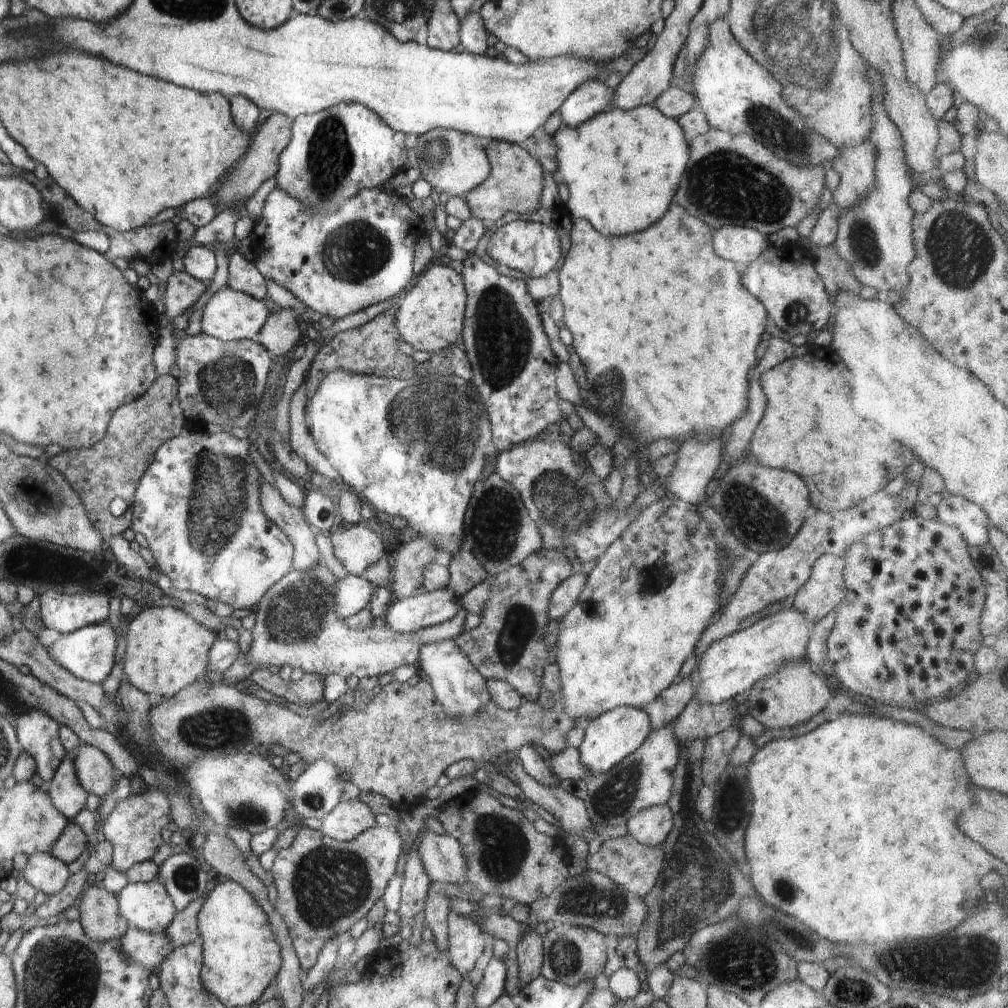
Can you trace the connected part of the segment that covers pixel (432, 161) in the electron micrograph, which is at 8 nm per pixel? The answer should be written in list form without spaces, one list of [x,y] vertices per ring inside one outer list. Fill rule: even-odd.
[[[435,128],[419,136],[410,161],[415,167],[420,167],[420,178],[426,180],[432,190],[436,190],[438,194],[449,194],[450,197],[464,197],[464,194],[482,184],[490,172],[482,140],[478,136],[454,129]]]

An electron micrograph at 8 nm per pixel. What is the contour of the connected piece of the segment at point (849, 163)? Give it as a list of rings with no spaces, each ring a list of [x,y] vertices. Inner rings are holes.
[[[866,141],[852,148],[839,148],[838,158],[832,161],[840,176],[837,189],[832,192],[833,204],[842,210],[854,208],[874,188],[876,146]]]

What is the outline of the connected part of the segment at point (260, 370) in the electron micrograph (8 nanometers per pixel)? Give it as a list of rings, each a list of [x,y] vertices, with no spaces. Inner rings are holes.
[[[200,333],[197,336],[186,336],[178,340],[176,346],[176,365],[180,370],[178,376],[178,400],[185,420],[195,422],[200,426],[209,422],[222,426],[224,430],[229,430],[232,426],[240,428],[250,427],[254,415],[259,409],[259,400],[264,394],[266,378],[270,371],[272,358],[271,353],[257,341],[248,339],[239,341],[223,341],[207,334]]]

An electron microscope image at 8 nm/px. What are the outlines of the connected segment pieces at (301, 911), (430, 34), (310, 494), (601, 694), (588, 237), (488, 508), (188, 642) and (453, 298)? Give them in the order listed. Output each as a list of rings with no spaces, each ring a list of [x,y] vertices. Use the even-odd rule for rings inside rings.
[[[379,825],[365,830],[362,832],[362,834],[356,836],[356,838],[346,842],[337,841],[336,839],[330,838],[330,836],[322,834],[322,832],[317,831],[316,829],[310,829],[310,827],[306,826],[305,828],[300,829],[298,834],[294,836],[294,842],[292,842],[292,846],[278,850],[278,854],[276,854],[276,858],[274,858],[274,865],[272,866],[272,869],[269,870],[272,878],[274,878],[274,884],[276,884],[277,890],[275,908],[288,926],[290,935],[293,938],[292,944],[303,971],[311,969],[314,964],[316,964],[318,955],[320,954],[322,948],[326,946],[326,942],[328,942],[328,940],[334,938],[334,936],[341,937],[349,933],[350,927],[353,924],[356,924],[356,922],[358,922],[358,920],[361,918],[366,917],[370,908],[376,904],[378,899],[382,898],[384,890],[386,890],[386,886],[388,886],[388,882],[390,882],[390,879],[395,876],[398,856],[400,856],[402,851],[402,838],[400,838],[398,830],[394,828],[394,826]]]
[[[432,10],[426,24],[426,45],[430,48],[450,51],[460,43],[461,24],[453,12]]]
[[[307,490],[305,501],[301,508],[306,522],[314,531],[326,534],[337,527],[339,521],[339,505],[336,506],[328,494],[320,490]]]
[[[662,497],[654,501],[649,506],[640,510],[640,514],[634,518],[634,522],[622,532],[620,536],[610,546],[608,550],[600,556],[596,567],[589,573],[586,584],[574,604],[574,608],[553,624],[558,629],[558,652],[556,652],[556,664],[560,668],[560,684],[562,690],[557,693],[557,697],[562,700],[564,714],[575,720],[580,720],[583,724],[594,720],[618,706],[644,709],[647,707],[664,689],[672,686],[679,679],[680,668],[682,664],[690,657],[698,642],[700,642],[702,633],[711,623],[713,618],[721,611],[722,604],[722,568],[720,562],[722,554],[718,552],[718,544],[714,536],[710,534],[712,530],[700,516],[701,507],[684,502],[676,497]]]
[[[670,204],[668,212],[662,216],[662,220],[658,224],[646,228],[644,232],[632,234],[632,236],[620,236],[620,238],[612,236],[610,238],[610,236],[598,234],[590,226],[592,224],[587,220],[573,220],[573,226],[569,232],[570,249],[558,274],[559,294],[557,295],[563,306],[563,321],[573,336],[575,353],[580,356],[580,360],[586,368],[587,390],[590,394],[590,398],[586,400],[587,406],[606,416],[618,430],[622,430],[623,440],[639,454],[645,452],[652,442],[660,440],[660,438],[666,438],[666,440],[674,438],[681,442],[696,438],[696,440],[704,442],[704,440],[720,436],[725,428],[728,428],[735,420],[738,420],[738,416],[742,416],[746,412],[748,386],[750,386],[748,376],[750,376],[752,368],[756,366],[754,350],[756,350],[762,334],[766,332],[766,324],[770,323],[764,305],[758,299],[754,300],[754,296],[750,296],[750,292],[740,284],[742,274],[736,272],[736,264],[722,260],[712,252],[713,229],[699,218],[694,218],[690,212],[686,212],[686,208],[682,208],[679,204]],[[606,372],[608,372],[608,380],[594,380]]]
[[[496,472],[474,486],[474,494],[464,514],[463,534],[462,547],[474,553],[491,577],[522,564],[528,556],[543,550],[538,526],[530,518],[518,490]]]
[[[151,605],[135,612],[140,614],[130,618],[123,658],[125,679],[132,686],[155,699],[169,699],[208,671],[208,652],[219,635],[170,605]]]
[[[431,265],[406,296],[400,297],[396,311],[396,327],[401,339],[414,350],[440,352],[456,343],[464,326],[467,294],[461,276],[452,267]]]

